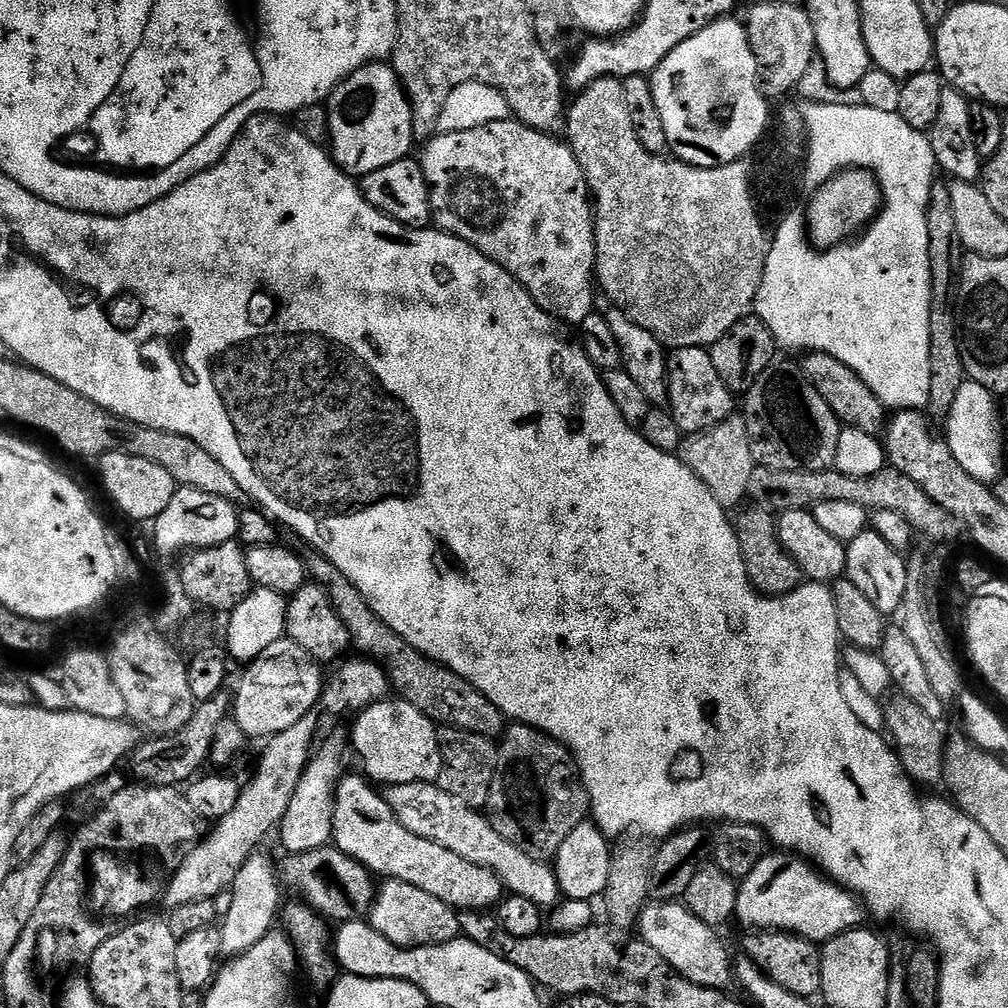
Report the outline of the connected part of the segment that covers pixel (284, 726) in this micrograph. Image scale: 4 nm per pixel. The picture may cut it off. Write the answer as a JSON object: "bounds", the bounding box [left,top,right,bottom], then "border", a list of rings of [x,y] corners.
{"bounds":[234,638,326,738],"border":[[[287,638],[274,642],[274,646],[269,646],[267,650],[262,650],[262,654],[258,654],[258,658],[243,671],[244,677],[241,678],[236,692],[234,691],[234,718],[249,737],[271,738],[282,730],[287,730],[289,726],[294,726],[294,722],[298,722],[319,705],[326,683],[325,677],[320,677],[321,665],[310,654],[306,654],[302,646]]]}

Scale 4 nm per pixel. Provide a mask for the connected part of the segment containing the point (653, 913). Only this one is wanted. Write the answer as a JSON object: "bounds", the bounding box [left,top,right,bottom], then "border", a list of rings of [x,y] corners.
{"bounds":[638,900,734,989],"border":[[[676,900],[649,902],[640,912],[638,921],[639,939],[645,940],[682,978],[690,978],[698,986],[731,989],[734,984],[734,956],[728,953],[726,945],[720,941],[721,933],[717,929],[706,926],[702,918],[694,918],[694,914]]]}

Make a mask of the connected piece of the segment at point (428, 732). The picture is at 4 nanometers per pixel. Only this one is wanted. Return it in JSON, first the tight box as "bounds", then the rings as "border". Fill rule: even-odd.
{"bounds":[350,698,442,785],"border":[[[385,698],[355,717],[350,744],[360,755],[363,775],[377,785],[435,784],[442,770],[440,732],[418,706],[399,698]]]}

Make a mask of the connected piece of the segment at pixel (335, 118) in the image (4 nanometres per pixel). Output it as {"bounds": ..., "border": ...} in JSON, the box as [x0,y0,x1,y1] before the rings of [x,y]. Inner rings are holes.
{"bounds":[326,62,414,178],"border":[[[369,62],[341,80],[326,101],[330,155],[353,178],[362,178],[409,155],[414,145],[412,107],[391,63]]]}

